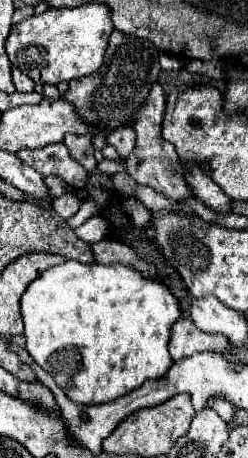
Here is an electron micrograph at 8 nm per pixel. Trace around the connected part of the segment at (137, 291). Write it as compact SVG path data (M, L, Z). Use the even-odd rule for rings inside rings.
M66 260L64 264L42 272L36 280L32 280L28 284L26 292L20 298L20 312L22 312L22 320L24 320L24 338L26 338L26 350L28 350L30 358L44 372L48 372L56 380L56 384L66 392L66 396L76 404L106 404L106 402L112 402L112 400L128 394L130 390L140 388L140 384L144 384L144 380L164 376L164 372L168 372L168 368L172 366L172 358L168 354L168 340L170 340L172 324L180 318L178 300L168 290L168 286L164 286L160 280L146 280L140 272L136 272L128 266L122 266L122 264L110 264L110 266L80 264L76 260Z

